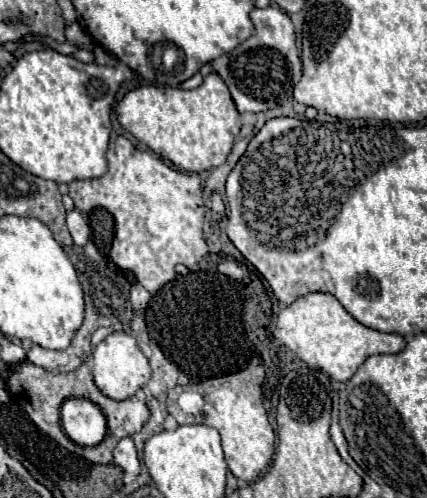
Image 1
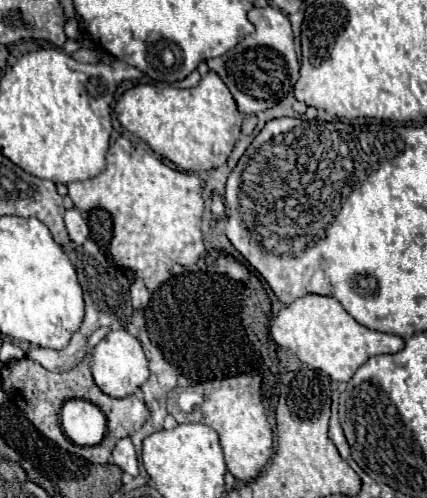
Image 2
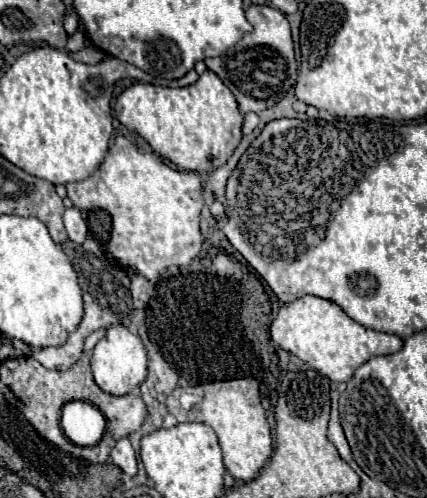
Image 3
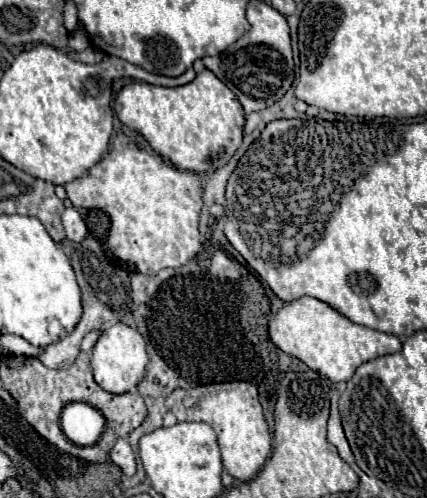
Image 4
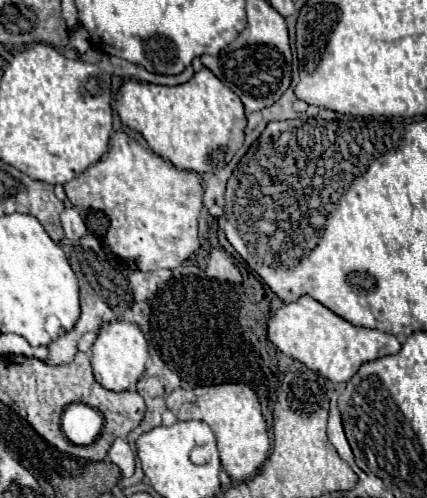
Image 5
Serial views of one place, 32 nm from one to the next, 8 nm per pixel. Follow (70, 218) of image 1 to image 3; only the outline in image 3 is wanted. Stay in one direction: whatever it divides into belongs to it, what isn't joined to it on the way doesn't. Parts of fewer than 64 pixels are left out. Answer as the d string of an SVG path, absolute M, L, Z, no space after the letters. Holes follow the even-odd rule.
M68 208L68 210L64 212L62 220L64 220L64 226L66 226L68 238L70 238L72 242L82 244L82 242L88 238L88 228L86 228L86 222L82 220L78 208Z

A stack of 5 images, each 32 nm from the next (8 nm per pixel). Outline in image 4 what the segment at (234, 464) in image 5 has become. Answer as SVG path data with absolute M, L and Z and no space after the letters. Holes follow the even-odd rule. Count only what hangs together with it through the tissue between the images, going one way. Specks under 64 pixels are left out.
M224 382L224 384L208 384L190 390L176 388L166 398L168 410L182 422L206 422L212 426L218 438L218 446L222 452L224 470L240 482L246 482L258 474L266 458L270 456L270 432L262 414L262 406L258 400L256 386L250 382ZM186 398L192 398L192 404L186 406Z

